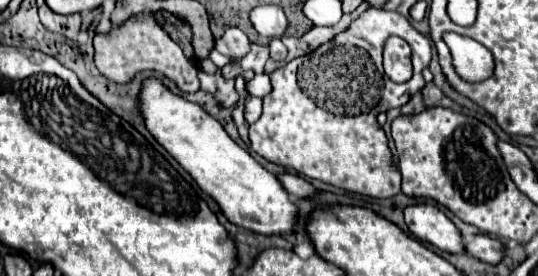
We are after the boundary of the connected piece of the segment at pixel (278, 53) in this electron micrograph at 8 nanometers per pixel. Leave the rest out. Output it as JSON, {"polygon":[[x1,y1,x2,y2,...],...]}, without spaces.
{"polygon":[[272,38,268,45,270,57,274,60,281,61,287,56,286,46,280,38]]}

